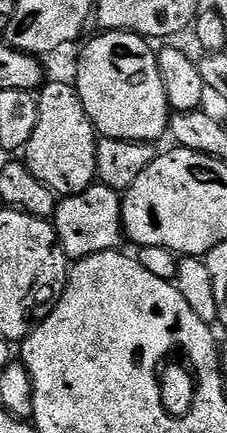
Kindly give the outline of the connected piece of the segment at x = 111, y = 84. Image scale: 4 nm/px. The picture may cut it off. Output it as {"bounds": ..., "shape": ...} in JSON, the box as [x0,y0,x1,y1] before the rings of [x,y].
{"bounds":[75,31,171,143],"shape":[[[101,31],[98,32],[98,37],[93,37],[90,39],[89,42],[86,40],[84,42],[85,45],[85,50],[82,51],[81,53],[81,58],[78,59],[77,61],[77,78],[75,78],[75,84],[77,87],[77,94],[79,95],[79,99],[83,99],[83,107],[87,111],[87,115],[91,119],[91,123],[93,124],[93,128],[97,130],[98,134],[100,134],[101,137],[110,137],[111,139],[119,139],[120,141],[147,141],[150,143],[157,143],[160,142],[160,137],[162,136],[163,138],[168,134],[169,132],[169,119],[171,116],[171,110],[169,107],[169,104],[167,103],[167,91],[163,91],[163,75],[159,75],[159,63],[157,62],[157,53],[155,52],[155,49],[152,49],[150,42],[146,40],[146,38],[141,37],[137,33],[127,33],[124,31]]]}

